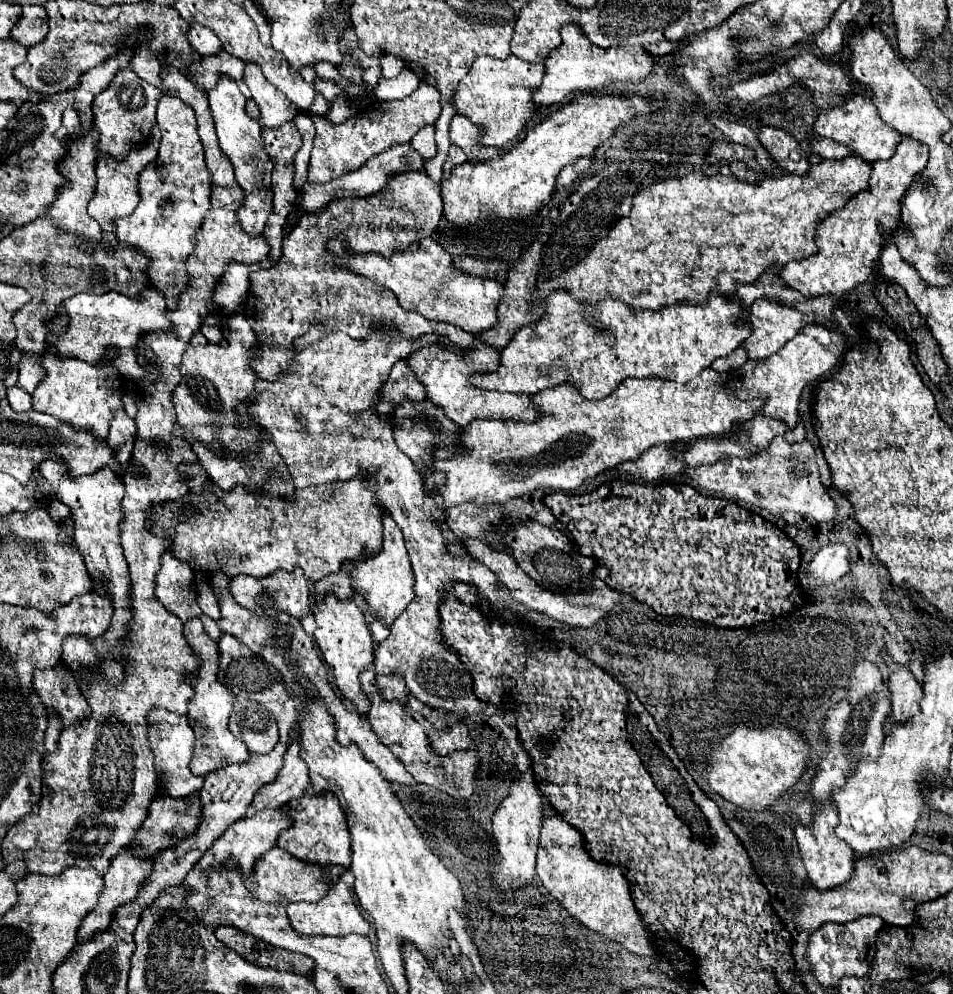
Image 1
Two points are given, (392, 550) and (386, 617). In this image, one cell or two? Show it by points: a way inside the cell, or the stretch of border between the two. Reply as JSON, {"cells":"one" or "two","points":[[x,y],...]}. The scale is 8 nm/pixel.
{"cells":"one","points":[[393,598]]}

